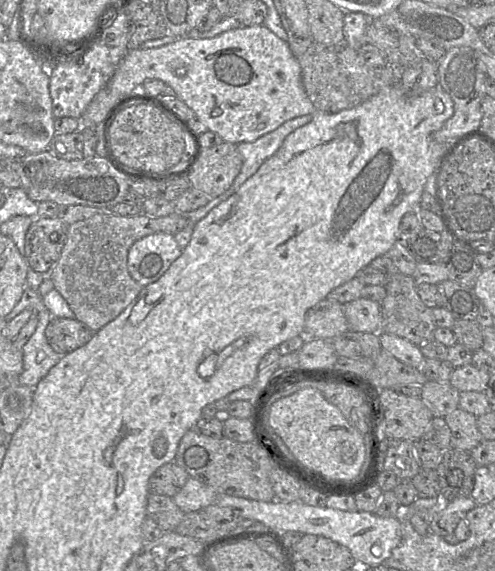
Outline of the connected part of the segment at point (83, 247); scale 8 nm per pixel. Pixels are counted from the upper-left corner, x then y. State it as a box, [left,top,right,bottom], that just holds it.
[47,213,191,332]

